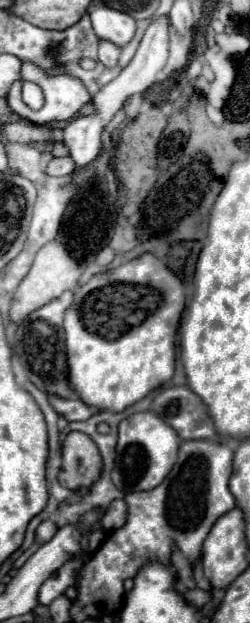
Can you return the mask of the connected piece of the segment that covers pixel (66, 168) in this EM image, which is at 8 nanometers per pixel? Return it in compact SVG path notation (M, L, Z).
M70 155L68 157L54 157L52 163L48 165L48 175L54 175L54 177L60 177L60 175L72 175L72 159Z

